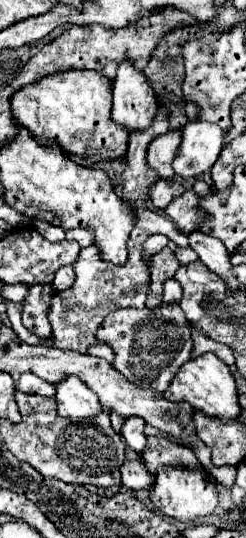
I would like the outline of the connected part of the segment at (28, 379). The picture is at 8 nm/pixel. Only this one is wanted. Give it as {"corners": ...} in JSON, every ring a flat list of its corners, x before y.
{"corners":[[24,373,20,377,20,381,16,383,16,389,22,393,30,393,30,395,42,395,42,397,54,397,56,395,56,387,52,383,46,383,44,379,32,375,32,373]]}

